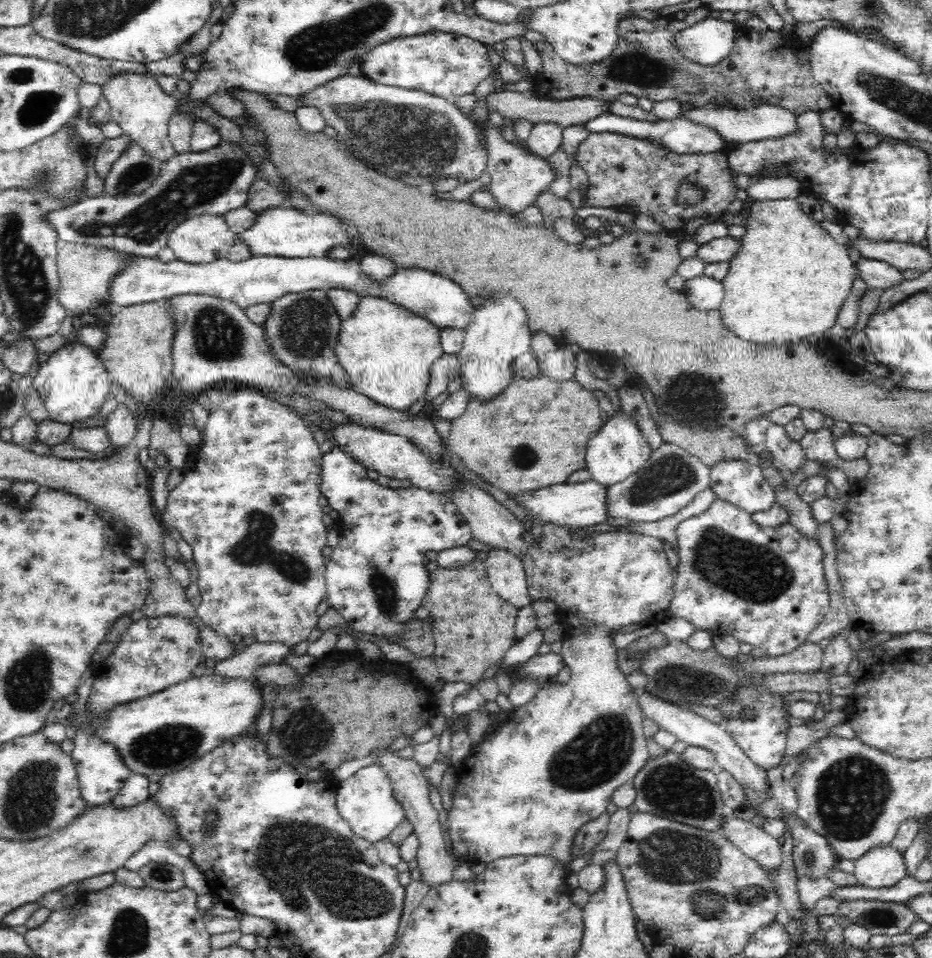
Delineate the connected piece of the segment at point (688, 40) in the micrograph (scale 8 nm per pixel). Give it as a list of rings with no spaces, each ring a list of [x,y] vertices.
[[[708,16],[696,24],[685,26],[674,41],[686,58],[710,66],[728,56],[736,40],[737,29],[733,21]]]

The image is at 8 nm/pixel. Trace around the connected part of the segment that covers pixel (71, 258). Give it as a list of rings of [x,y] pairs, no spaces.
[[[57,243],[57,262],[60,276],[58,299],[66,307],[68,315],[83,314],[90,306],[95,306],[96,299],[108,299],[108,285],[111,279],[134,255],[116,253],[112,248],[102,248],[92,244]]]

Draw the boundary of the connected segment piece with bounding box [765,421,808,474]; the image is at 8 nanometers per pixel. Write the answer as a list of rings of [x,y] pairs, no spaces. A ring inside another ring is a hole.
[[[766,424],[766,450],[770,451],[779,467],[786,474],[796,474],[803,469],[808,457],[799,442],[790,440],[784,427],[778,424]]]

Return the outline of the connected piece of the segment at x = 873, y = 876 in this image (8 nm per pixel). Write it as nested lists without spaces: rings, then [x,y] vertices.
[[[891,842],[874,845],[854,861],[854,873],[864,887],[884,888],[896,884],[906,876],[903,856]]]

